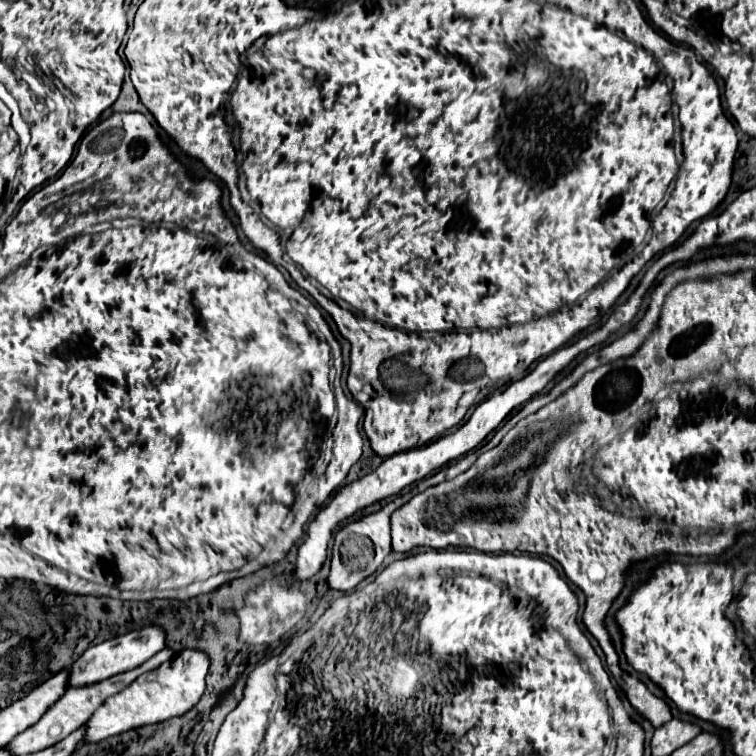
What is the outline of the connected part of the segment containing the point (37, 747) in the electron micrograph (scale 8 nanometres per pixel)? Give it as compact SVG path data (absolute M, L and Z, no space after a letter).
M165 647L165 649L161 649L159 653L155 653L149 661L145 661L143 665L139 665L137 669L131 669L131 671L127 671L127 673L113 675L113 677L109 677L109 679L105 679L105 681L99 681L99 683L93 683L93 685L69 687L69 689L65 691L65 695L63 695L53 707L49 707L49 709L45 711L45 715L43 715L33 727L25 729L21 735L17 735L17 737L9 743L9 749L11 749L15 755L25 755L25 753L35 753L35 751L41 751L41 749L45 749L45 747L51 747L51 745L59 743L59 741L65 739L69 733L73 733L75 729L79 729L81 725L85 725L85 723L91 719L91 715L105 703L107 697L117 695L119 691L123 691L123 689L125 689L129 683L133 683L139 675L157 669L163 661L167 661L169 657L173 657L173 653L175 653L173 649Z

